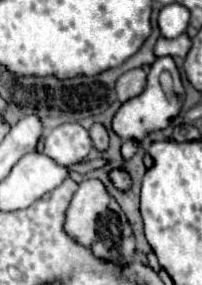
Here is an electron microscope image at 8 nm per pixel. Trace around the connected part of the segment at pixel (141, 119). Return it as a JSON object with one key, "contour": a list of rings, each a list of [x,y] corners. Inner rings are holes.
{"contour":[[[165,56],[165,58],[157,58],[155,64],[153,64],[151,70],[149,70],[145,90],[143,90],[139,96],[135,96],[135,98],[131,98],[131,100],[127,100],[127,102],[121,104],[121,108],[119,108],[117,114],[113,116],[113,124],[111,124],[111,128],[113,128],[113,132],[115,132],[119,138],[139,142],[139,140],[143,140],[149,132],[167,128],[167,126],[171,124],[171,120],[181,112],[183,102],[185,102],[185,90],[183,90],[181,76],[179,76],[179,70],[177,70],[173,58],[169,58],[169,56]],[[161,72],[169,72],[169,74],[173,76],[175,96],[173,96],[171,100],[165,98],[165,94],[163,94],[163,90],[161,90],[161,86],[159,86],[159,76],[161,76]]]}

